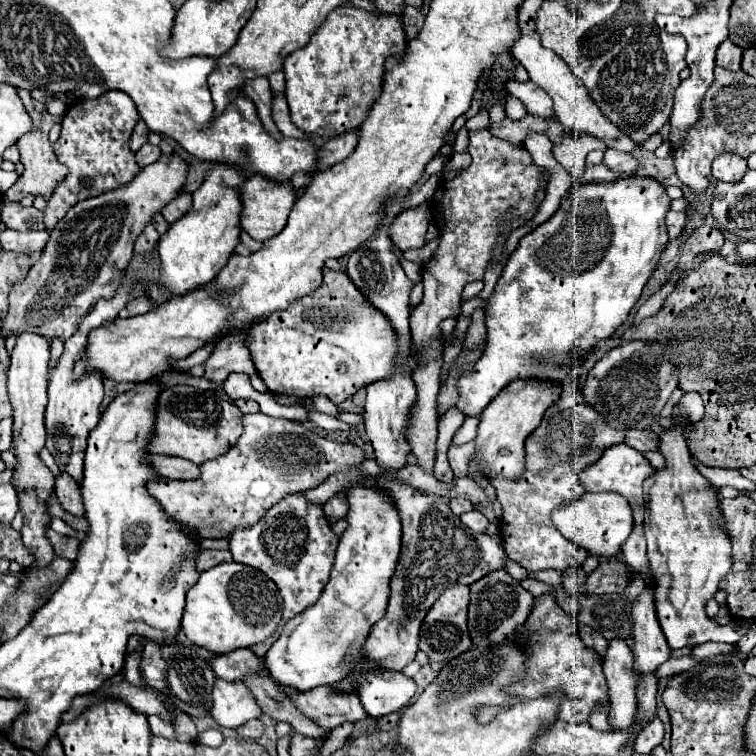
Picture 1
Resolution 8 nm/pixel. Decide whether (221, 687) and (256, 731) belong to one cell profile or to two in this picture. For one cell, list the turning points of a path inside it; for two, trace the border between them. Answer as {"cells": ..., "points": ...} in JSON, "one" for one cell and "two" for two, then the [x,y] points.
{"cells":"two","points":[[233,732],[241,724],[246,723],[246,721],[249,721],[250,719],[260,718]]}

